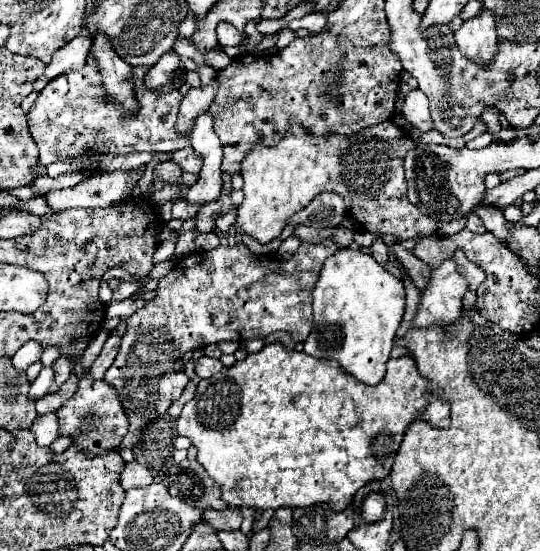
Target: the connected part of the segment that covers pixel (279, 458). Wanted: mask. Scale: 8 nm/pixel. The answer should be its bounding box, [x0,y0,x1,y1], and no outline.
[177,341,449,511]

